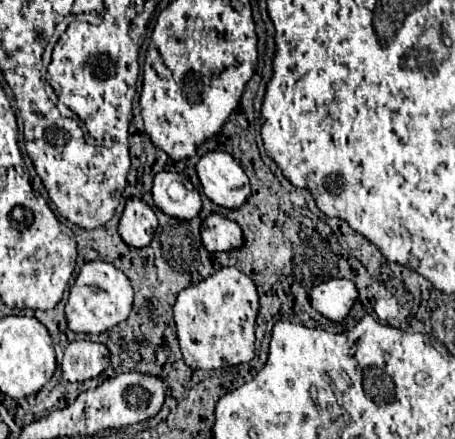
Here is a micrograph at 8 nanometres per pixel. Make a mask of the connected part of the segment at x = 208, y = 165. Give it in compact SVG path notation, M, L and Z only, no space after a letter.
M208 151L196 163L202 191L220 207L242 207L250 195L250 181L244 169L228 151Z

